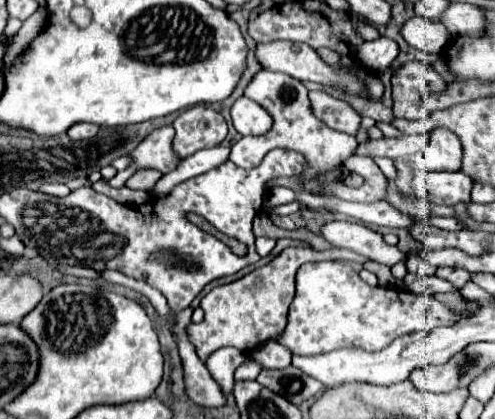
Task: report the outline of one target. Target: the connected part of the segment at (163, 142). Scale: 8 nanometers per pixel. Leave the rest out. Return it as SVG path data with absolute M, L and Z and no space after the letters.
M166 125L160 127L156 131L152 131L150 135L146 135L146 139L142 139L142 143L138 143L138 147L134 151L130 151L130 165L124 171L118 171L114 179L110 179L112 187L122 187L128 177L132 177L138 169L156 169L160 173L168 173L172 171L180 157L176 153L172 153L172 137L174 137L174 127Z

